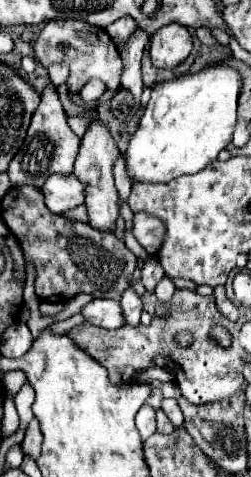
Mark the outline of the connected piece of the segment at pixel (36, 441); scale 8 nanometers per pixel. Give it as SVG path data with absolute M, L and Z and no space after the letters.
M33 418L27 425L22 450L25 455L29 455L35 461L40 457L43 435L40 431L39 422Z

